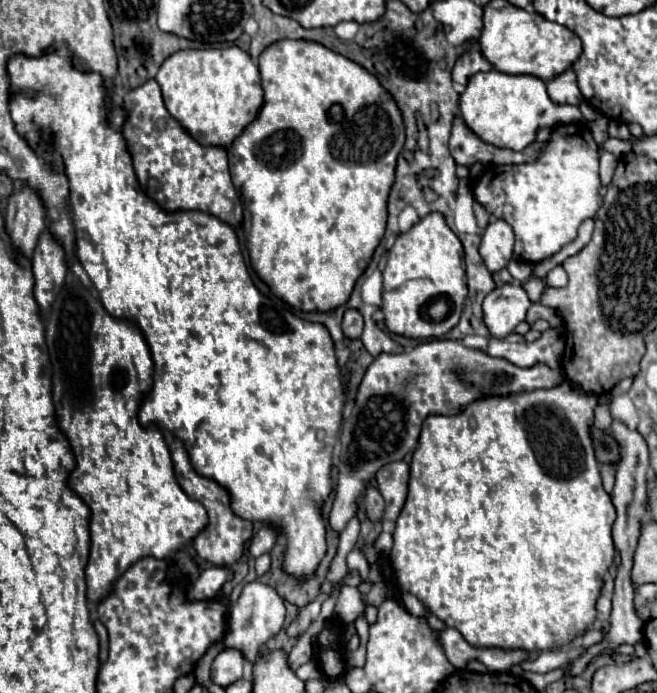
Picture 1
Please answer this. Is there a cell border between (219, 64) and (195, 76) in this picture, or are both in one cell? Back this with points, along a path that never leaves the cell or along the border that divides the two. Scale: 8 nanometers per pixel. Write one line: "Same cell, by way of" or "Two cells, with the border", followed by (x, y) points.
Same cell, by way of (222, 74)

